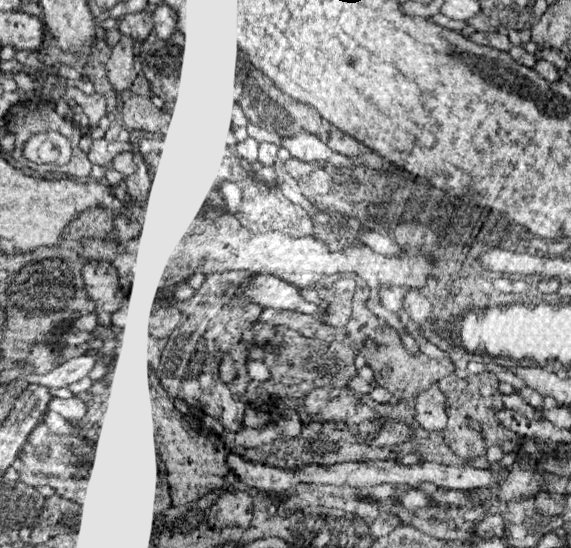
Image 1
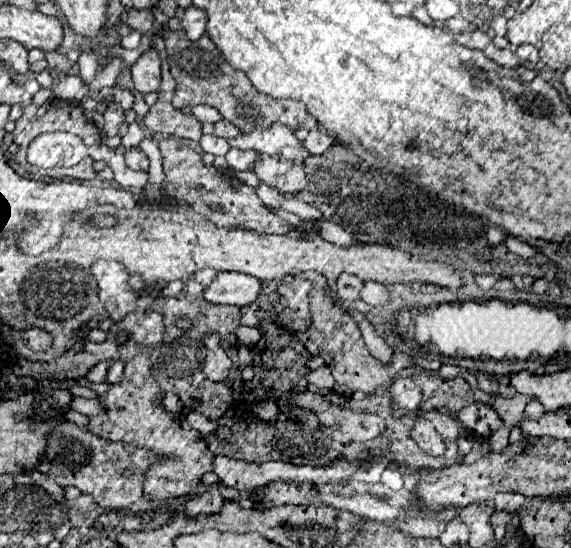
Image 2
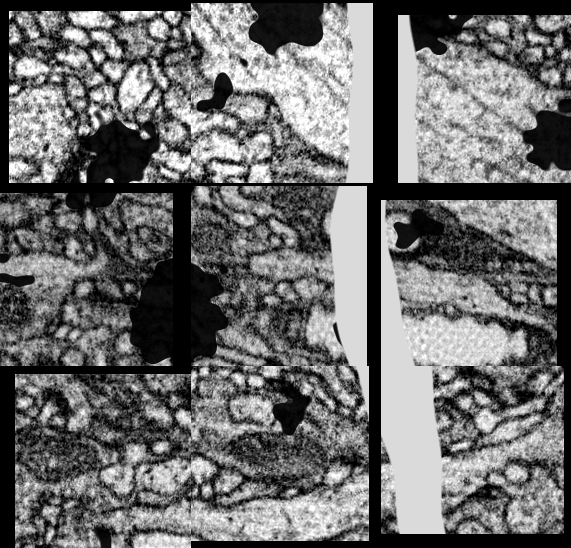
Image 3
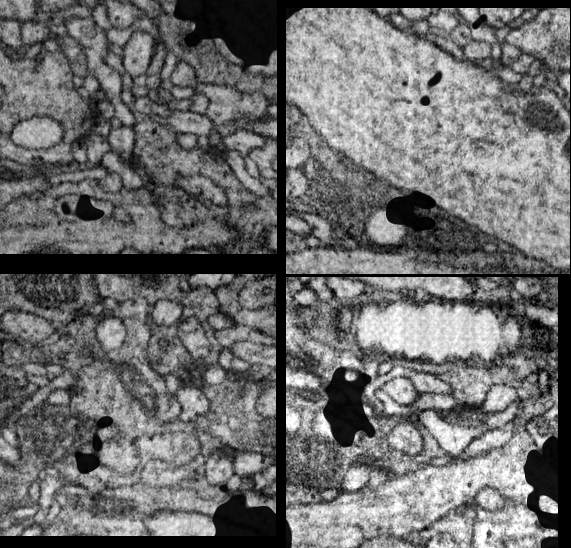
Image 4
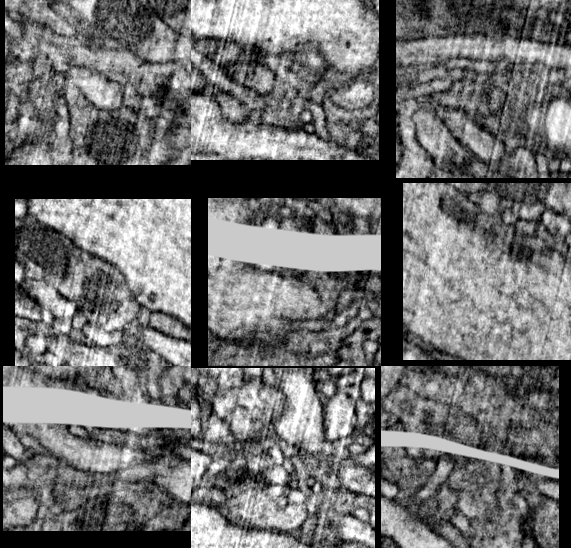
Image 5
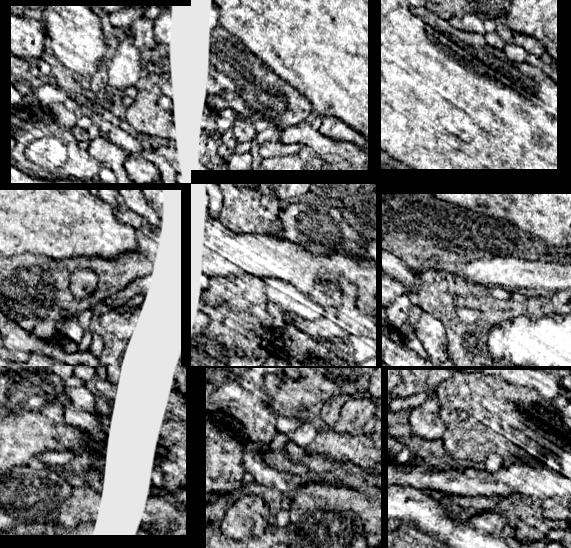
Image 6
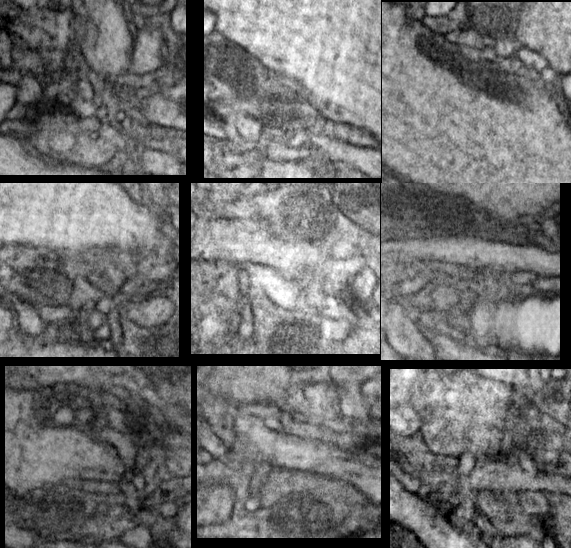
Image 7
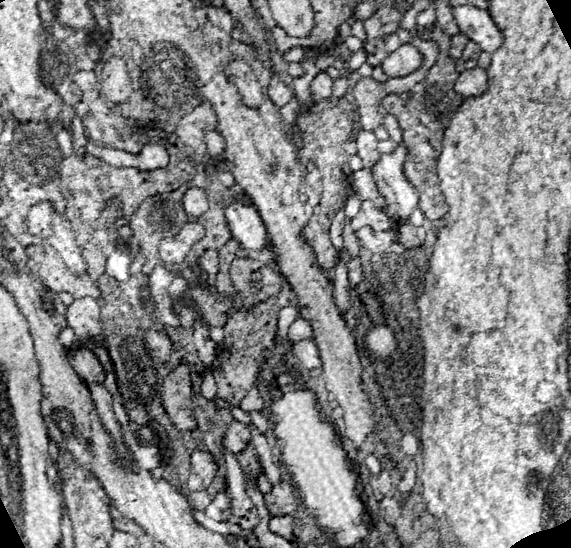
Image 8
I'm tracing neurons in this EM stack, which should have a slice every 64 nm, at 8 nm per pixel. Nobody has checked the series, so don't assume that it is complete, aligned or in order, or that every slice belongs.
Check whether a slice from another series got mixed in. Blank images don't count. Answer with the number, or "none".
none

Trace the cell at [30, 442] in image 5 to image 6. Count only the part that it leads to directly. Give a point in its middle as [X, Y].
[227, 374]

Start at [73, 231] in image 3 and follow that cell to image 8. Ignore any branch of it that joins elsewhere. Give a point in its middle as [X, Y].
[279, 92]

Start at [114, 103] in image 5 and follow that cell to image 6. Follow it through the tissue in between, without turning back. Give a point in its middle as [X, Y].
[289, 298]

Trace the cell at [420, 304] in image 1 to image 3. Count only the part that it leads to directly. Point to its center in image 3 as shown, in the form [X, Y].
[308, 288]

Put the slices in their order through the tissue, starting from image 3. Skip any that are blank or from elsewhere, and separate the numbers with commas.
3, 4, 8, 2, 1, 6, 7, 5

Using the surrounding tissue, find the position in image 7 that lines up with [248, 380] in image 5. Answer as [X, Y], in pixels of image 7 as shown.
[58, 10]

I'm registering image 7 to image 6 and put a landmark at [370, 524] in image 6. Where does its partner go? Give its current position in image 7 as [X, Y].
[350, 509]

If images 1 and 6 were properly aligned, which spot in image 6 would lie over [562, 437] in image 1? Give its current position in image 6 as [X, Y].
[566, 442]

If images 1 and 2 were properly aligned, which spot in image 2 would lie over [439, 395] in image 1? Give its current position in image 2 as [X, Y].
[407, 391]

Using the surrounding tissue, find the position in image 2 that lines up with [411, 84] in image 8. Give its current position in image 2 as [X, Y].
[171, 77]

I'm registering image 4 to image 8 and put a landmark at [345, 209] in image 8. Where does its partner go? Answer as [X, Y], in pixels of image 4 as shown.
[245, 171]

